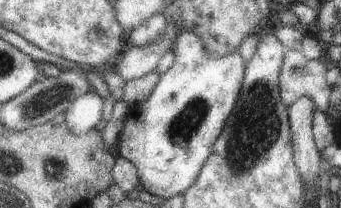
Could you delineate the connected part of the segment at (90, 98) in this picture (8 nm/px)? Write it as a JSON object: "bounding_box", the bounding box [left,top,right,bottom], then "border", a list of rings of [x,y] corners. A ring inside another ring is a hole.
{"bounding_box":[64,90,102,135],"border":[[[93,90],[77,96],[64,110],[64,126],[75,135],[96,129],[102,114],[102,100]]]}

